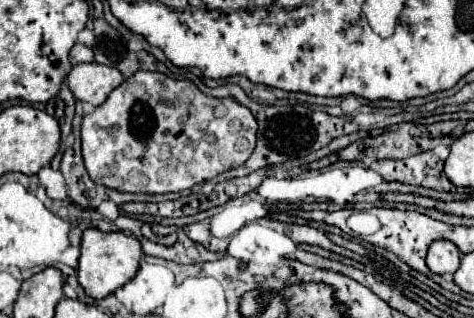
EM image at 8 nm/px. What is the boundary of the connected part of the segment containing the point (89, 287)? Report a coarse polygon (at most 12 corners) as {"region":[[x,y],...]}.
{"region":[[85,229],[79,285],[93,299],[137,273],[141,243]]}

